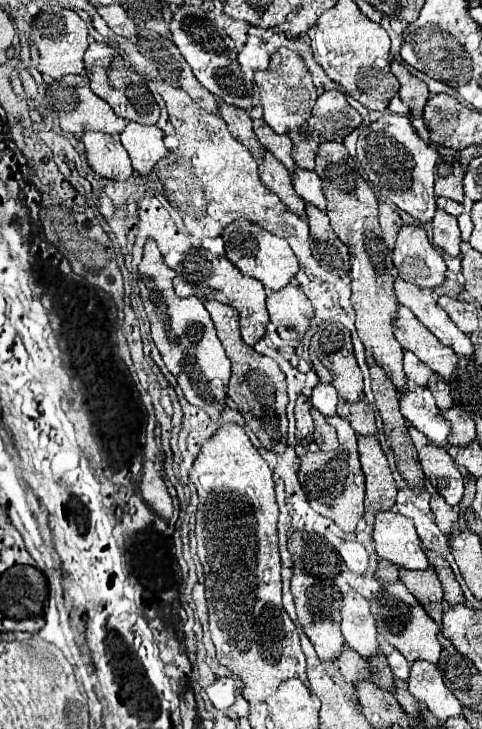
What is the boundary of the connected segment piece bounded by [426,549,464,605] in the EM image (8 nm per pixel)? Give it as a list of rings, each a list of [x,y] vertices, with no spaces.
[[[426,549],[426,555],[428,555],[430,565],[436,569],[436,575],[438,575],[440,583],[442,583],[442,589],[444,589],[444,601],[446,601],[448,605],[464,603],[464,593],[462,593],[460,585],[456,583],[456,577],[454,577],[450,565],[446,563],[446,559],[438,557],[438,555],[436,555],[434,551],[430,551],[430,549]]]

